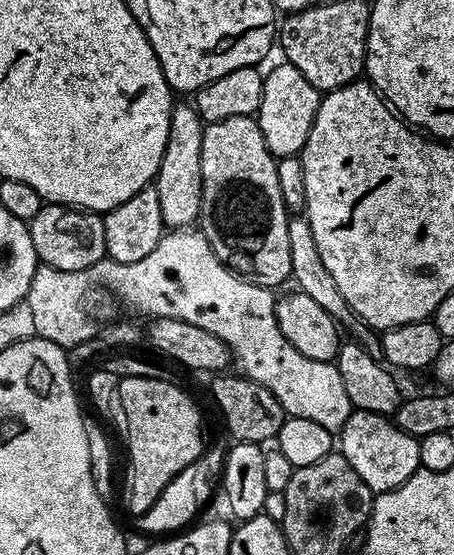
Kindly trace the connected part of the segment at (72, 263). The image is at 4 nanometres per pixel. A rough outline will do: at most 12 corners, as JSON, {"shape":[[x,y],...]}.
{"shape":[[45,203],[28,224],[36,259],[86,270],[106,256],[95,212]]}

